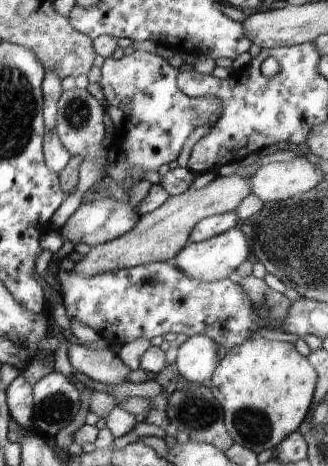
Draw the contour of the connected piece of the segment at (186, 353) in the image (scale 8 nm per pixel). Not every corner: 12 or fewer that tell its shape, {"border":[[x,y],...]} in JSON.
{"border":[[193,335],[176,347],[190,383],[208,384],[221,360],[217,342]]}

